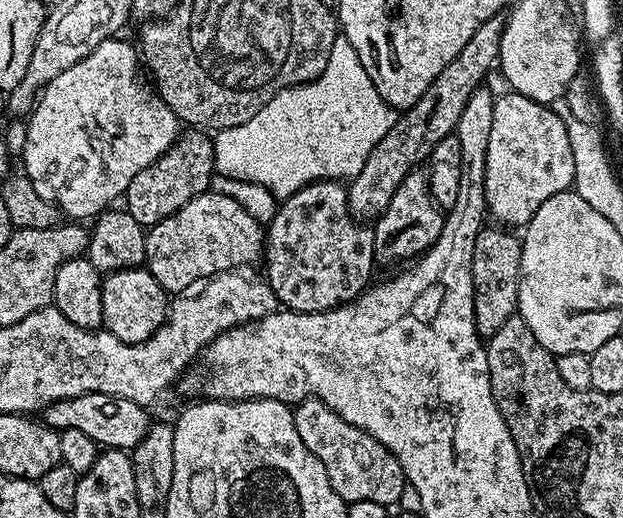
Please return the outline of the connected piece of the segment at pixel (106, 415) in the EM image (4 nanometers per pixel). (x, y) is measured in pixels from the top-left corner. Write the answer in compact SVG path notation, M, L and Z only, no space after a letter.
M87 393L77 397L67 397L56 401L43 410L44 424L54 430L77 429L82 435L90 435L97 446L110 449L130 451L138 443L142 443L142 435L146 435L150 418L145 406L134 403L130 399L122 399L109 393Z

